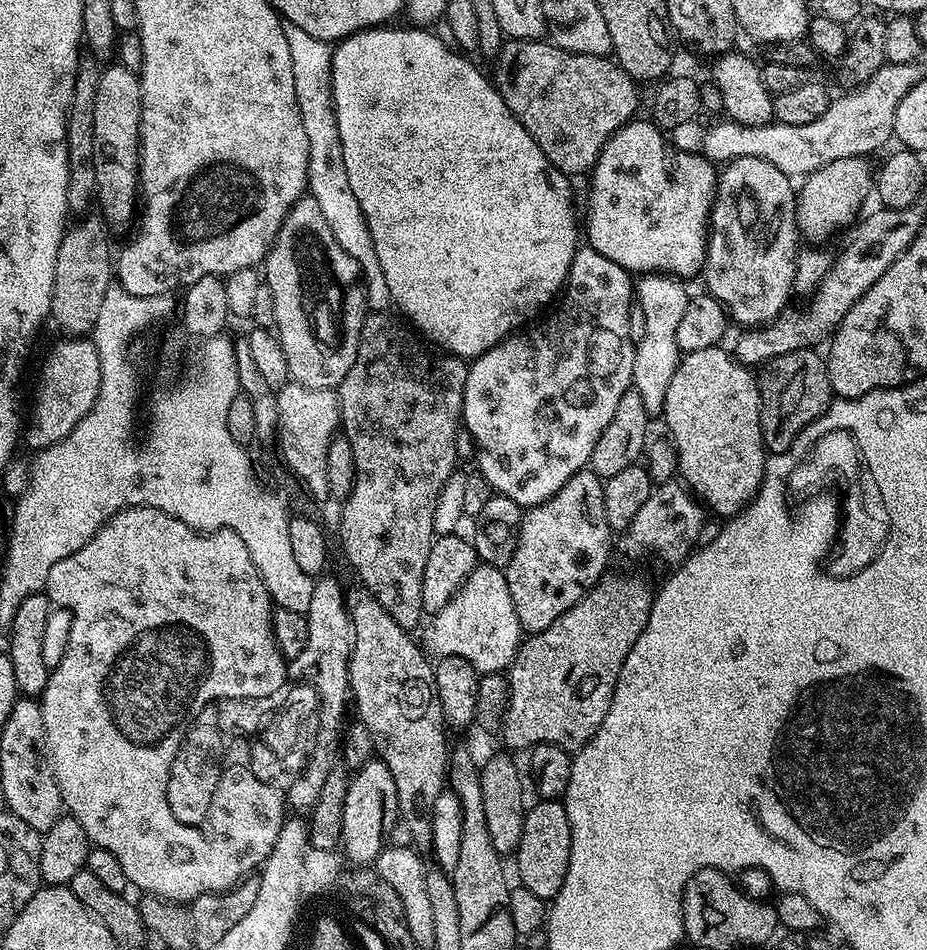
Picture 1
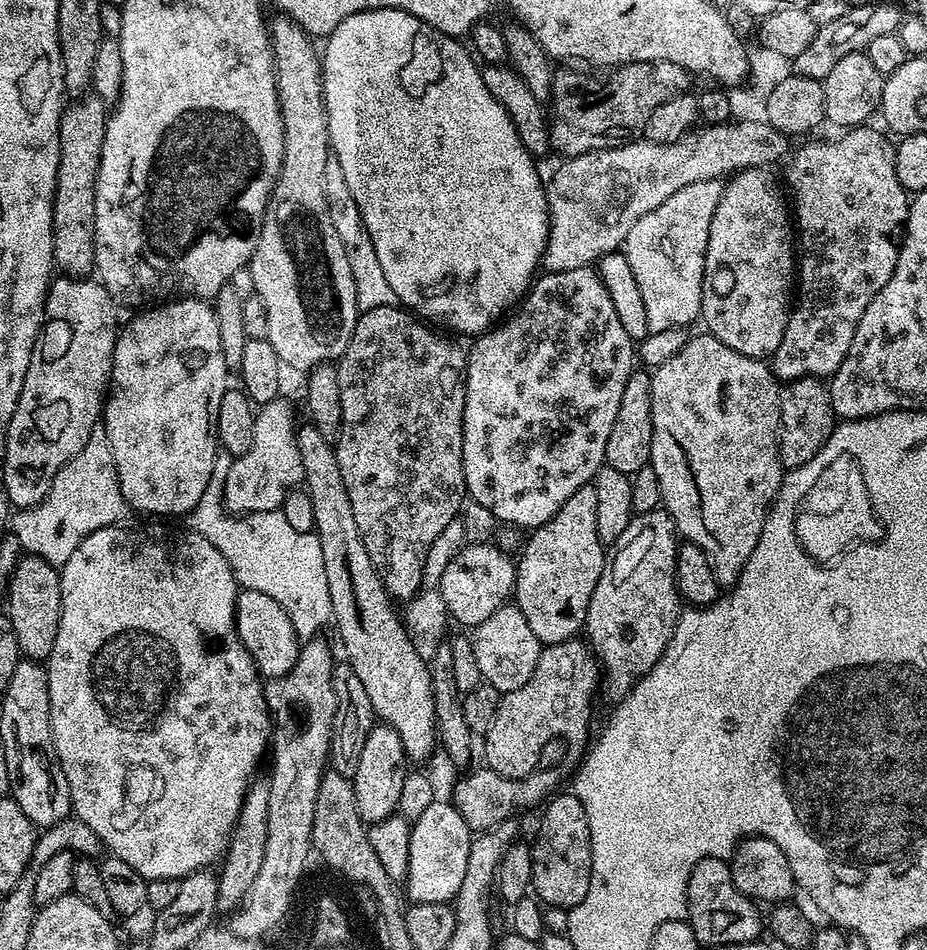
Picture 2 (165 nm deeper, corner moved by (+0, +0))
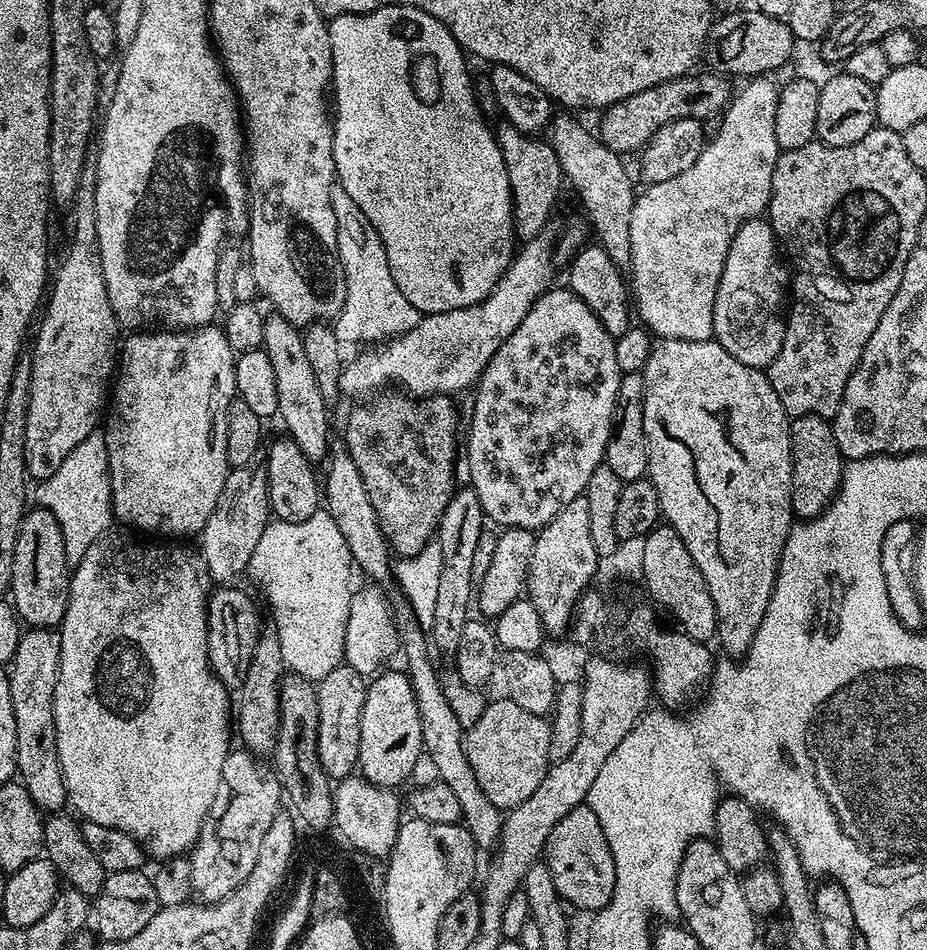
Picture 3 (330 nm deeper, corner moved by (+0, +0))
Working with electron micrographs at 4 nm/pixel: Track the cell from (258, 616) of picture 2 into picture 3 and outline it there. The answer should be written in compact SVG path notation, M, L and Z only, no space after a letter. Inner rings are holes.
M236 586L217 587L208 597L208 661L212 673L229 690L242 686L242 678L246 678L246 670L250 670L250 658L254 658L254 646L262 631L255 602L242 589L232 587Z

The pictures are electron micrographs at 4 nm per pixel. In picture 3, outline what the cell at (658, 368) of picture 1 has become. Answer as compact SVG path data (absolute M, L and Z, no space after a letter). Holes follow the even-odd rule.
M752 78L747 81L744 89L737 91L733 95L729 105L722 113L722 130L718 133L718 138L705 143L702 154L698 154L698 162L690 166L690 170L685 170L683 174L678 174L678 178L670 178L667 182L647 185L636 197L634 210L630 214L630 288L634 293L634 308L645 325L657 337L665 340L710 340L713 339L712 327L714 326L714 302L715 294L718 293L719 279L722 278L723 266L726 264L727 251L730 250L731 240L745 220L753 220L759 217L768 207L768 199L772 193L772 183L774 182L774 166L780 157L781 148L778 146L778 138L774 138L774 113L778 110L778 94L780 93L777 81L772 78Z

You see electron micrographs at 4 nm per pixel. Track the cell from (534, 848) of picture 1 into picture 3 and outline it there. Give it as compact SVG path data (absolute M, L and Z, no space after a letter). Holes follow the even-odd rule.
M587 803L570 810L570 814L550 830L542 860L550 870L550 878L554 878L554 890L558 890L560 898L574 902L581 913L595 914L612 901L616 885L614 858L606 834L602 834L602 822L598 822L598 814L594 814Z

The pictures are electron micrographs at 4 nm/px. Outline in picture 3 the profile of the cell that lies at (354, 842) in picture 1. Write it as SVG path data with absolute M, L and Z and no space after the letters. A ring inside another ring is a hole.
M381 671L368 684L366 702L362 706L362 738L358 746L359 775L374 782L379 788L399 789L399 784L411 777L414 762L424 751L422 742L422 718L418 718L418 702L414 698L414 690L410 686L407 675L403 671Z

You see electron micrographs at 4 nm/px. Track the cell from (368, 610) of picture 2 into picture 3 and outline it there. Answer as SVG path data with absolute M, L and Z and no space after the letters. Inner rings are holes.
M269 313L264 319L263 349L273 363L274 379L278 382L278 420L284 423L287 439L293 440L313 462L323 461L329 455L328 448L328 412L330 406L318 390L318 381L314 379L313 369L305 353L303 333L281 315Z

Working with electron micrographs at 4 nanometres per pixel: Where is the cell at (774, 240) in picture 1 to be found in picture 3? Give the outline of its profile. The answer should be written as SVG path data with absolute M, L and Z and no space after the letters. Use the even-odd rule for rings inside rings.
M767 219L745 220L738 234L731 240L722 278L719 279L718 293L715 294L713 337L732 357L738 358L744 365L761 370L772 364L785 340L784 311L790 288L790 270L785 263L781 264L778 254L780 255L780 244Z

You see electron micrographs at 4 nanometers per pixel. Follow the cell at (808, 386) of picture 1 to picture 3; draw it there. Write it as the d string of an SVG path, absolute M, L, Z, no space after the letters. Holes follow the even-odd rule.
M797 416L791 421L792 510L801 521L815 520L827 510L844 476L845 457L840 455L831 423L822 416Z

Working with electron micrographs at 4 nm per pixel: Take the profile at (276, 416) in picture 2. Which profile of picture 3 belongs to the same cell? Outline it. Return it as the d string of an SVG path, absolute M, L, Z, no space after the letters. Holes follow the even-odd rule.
M253 462L229 471L226 482L222 486L222 494L218 498L218 506L214 506L214 514L206 518L206 526L198 533L198 551L208 567L208 575L217 585L224 586L235 576L244 576L248 571L250 554L254 554L254 546L258 546L258 538L262 538L262 530L270 522L268 507L268 469L263 463Z

